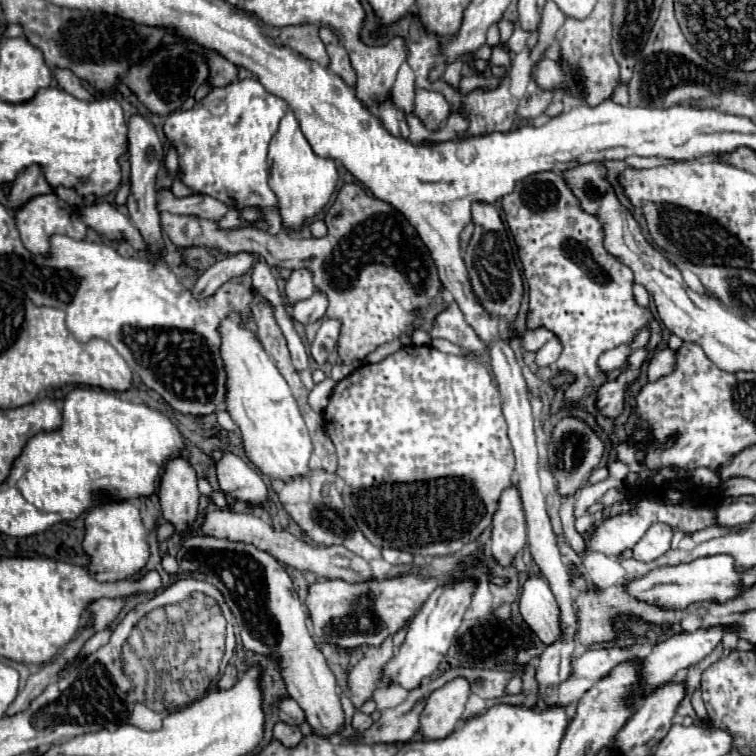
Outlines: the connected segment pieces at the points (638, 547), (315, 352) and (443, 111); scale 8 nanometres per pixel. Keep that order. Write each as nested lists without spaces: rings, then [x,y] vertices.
[[[652,525],[644,537],[634,545],[634,557],[638,561],[654,561],[660,555],[664,555],[670,549],[672,541],[672,529],[670,525]]]
[[[324,319],[324,323],[310,347],[310,353],[318,365],[324,365],[328,355],[336,349],[336,343],[340,337],[340,327],[342,327],[342,323],[338,319]]]
[[[416,89],[416,99],[414,99],[414,115],[422,121],[422,125],[428,131],[436,131],[442,121],[448,119],[448,101],[442,97],[442,93],[436,91],[426,91],[426,89]]]

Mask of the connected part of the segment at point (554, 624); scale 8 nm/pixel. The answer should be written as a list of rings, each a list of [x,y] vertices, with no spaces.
[[[530,575],[522,585],[520,613],[544,645],[550,645],[560,637],[558,605],[542,575]]]

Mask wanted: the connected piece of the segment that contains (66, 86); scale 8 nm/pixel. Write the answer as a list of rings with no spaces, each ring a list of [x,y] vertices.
[[[54,69],[54,77],[56,77],[58,85],[64,91],[68,91],[70,95],[74,95],[78,99],[84,99],[84,101],[92,101],[92,95],[82,87],[80,79],[70,69]]]

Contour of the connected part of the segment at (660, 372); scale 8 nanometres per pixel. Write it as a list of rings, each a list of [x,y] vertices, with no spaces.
[[[660,349],[656,351],[648,361],[648,381],[658,381],[660,377],[668,375],[674,369],[676,353],[672,349]]]

